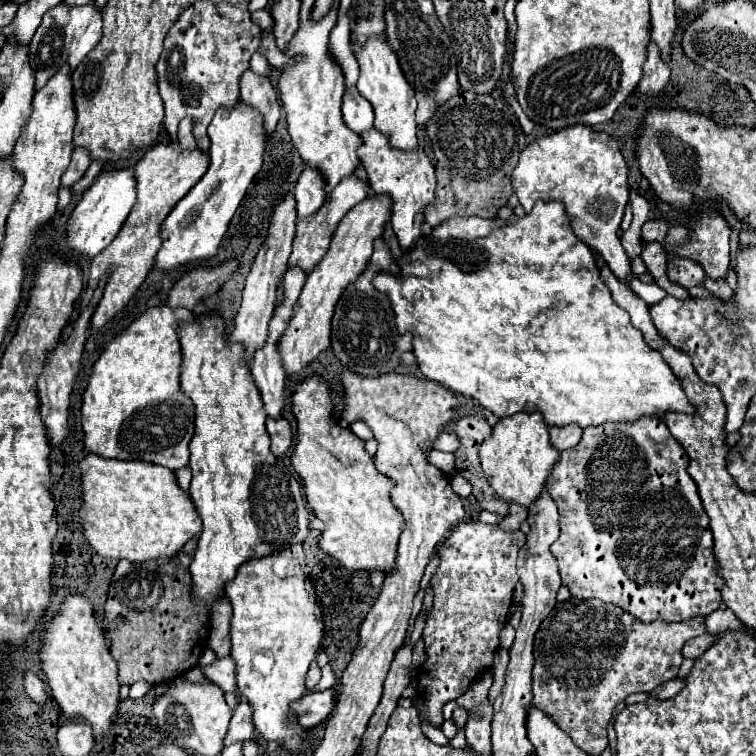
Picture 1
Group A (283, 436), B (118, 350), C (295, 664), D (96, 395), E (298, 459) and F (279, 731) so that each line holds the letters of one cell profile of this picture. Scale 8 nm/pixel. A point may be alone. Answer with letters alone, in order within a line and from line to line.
A
B D
C F
E

